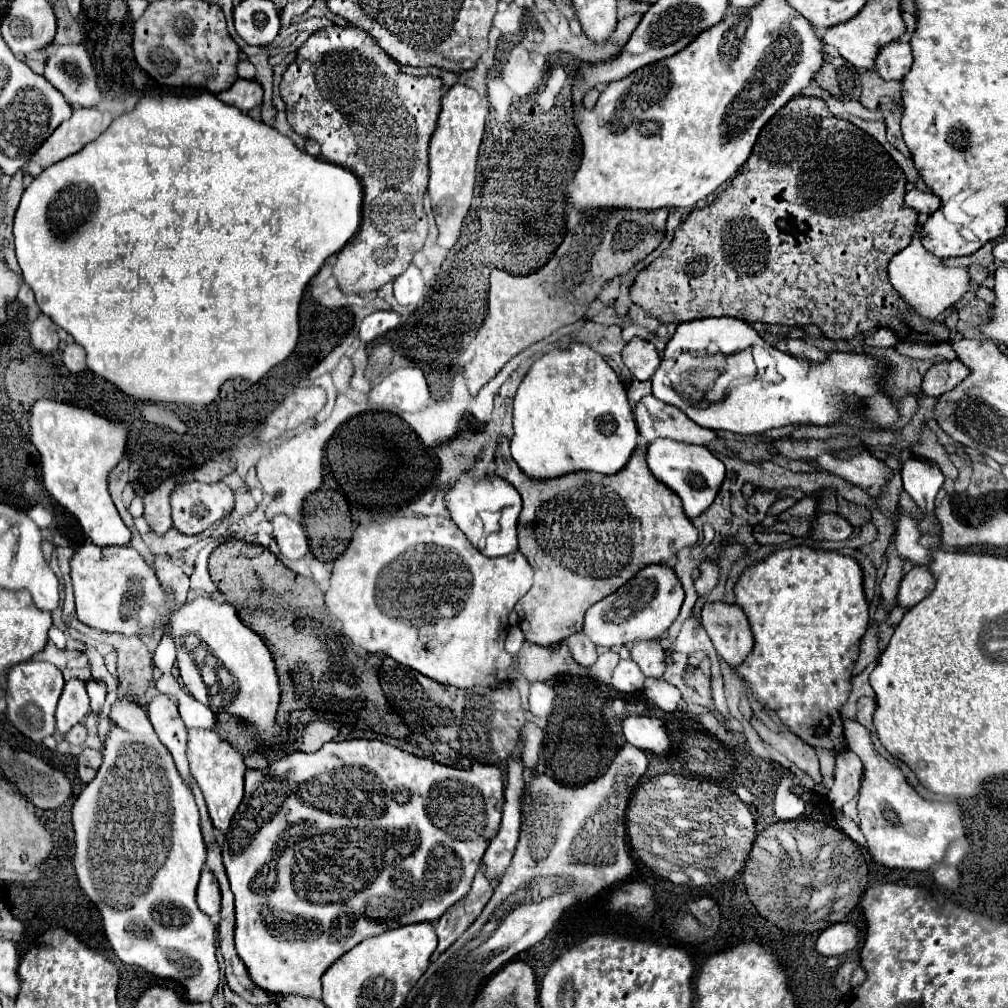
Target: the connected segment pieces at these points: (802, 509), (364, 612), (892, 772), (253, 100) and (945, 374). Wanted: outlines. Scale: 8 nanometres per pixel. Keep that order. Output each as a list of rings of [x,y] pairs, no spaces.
[[[805,495],[801,500],[797,501],[793,507],[779,514],[778,520],[780,522],[785,522],[792,516],[807,518],[816,515],[815,511],[817,511],[818,508],[818,499],[816,496],[813,497],[814,498]]]
[[[391,518],[355,530],[349,548],[335,560],[325,606],[339,620],[343,634],[371,654],[385,652],[399,664],[455,688],[497,686],[509,678],[507,670],[513,668],[513,656],[503,648],[509,632],[507,616],[531,584],[533,570],[521,552],[487,558],[449,518]]]
[[[845,720],[847,748],[863,762],[859,792],[859,826],[867,840],[869,854],[889,868],[929,870],[943,860],[947,848],[963,836],[963,814],[957,802],[937,802],[923,798],[903,776],[897,764],[885,760],[871,742],[869,730],[855,720]]]
[[[235,80],[235,84],[231,88],[227,88],[227,92],[219,92],[217,94],[219,100],[223,100],[225,104],[231,104],[235,108],[239,108],[241,112],[249,112],[251,108],[259,106],[263,102],[263,86],[255,80]]]
[[[961,360],[953,362],[939,362],[923,378],[923,394],[927,396],[941,396],[949,390],[953,390],[959,382],[963,382],[969,376],[969,368]]]

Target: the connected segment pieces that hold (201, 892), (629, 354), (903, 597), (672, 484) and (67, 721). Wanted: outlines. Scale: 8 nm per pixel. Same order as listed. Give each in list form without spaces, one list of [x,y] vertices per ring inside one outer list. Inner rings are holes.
[[[203,868],[201,880],[197,886],[197,904],[207,916],[215,916],[221,908],[221,890],[209,868]]]
[[[633,338],[623,348],[623,362],[637,380],[649,380],[659,368],[659,360],[655,344],[649,340]]]
[[[913,566],[899,586],[897,600],[901,606],[915,606],[921,602],[933,588],[935,588],[935,576],[931,574],[929,566]]]
[[[655,440],[647,448],[647,464],[649,470],[661,480],[667,488],[671,488],[683,502],[685,516],[693,520],[695,516],[703,514],[717,496],[717,490],[725,478],[725,466],[719,458],[715,458],[705,446],[685,444],[675,440]]]
[[[71,678],[65,682],[63,694],[57,704],[57,734],[65,734],[71,726],[83,722],[89,714],[89,696],[85,690],[85,682],[79,678]]]

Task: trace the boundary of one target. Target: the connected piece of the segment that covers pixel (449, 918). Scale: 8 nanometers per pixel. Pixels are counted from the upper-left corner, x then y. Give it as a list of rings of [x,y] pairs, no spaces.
[[[479,866],[471,892],[461,902],[451,906],[439,920],[433,922],[433,928],[439,938],[439,946],[433,952],[433,960],[441,952],[445,952],[473,924],[473,920],[481,914],[481,910],[489,902],[491,894],[493,894],[493,884],[485,876],[485,866]]]

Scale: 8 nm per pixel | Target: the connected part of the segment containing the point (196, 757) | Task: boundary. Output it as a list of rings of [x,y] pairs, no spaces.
[[[191,728],[189,744],[187,744],[187,758],[189,758],[191,774],[205,796],[213,826],[221,832],[227,832],[233,820],[233,814],[237,812],[241,798],[243,798],[243,774],[247,768],[243,762],[243,756],[227,740],[223,740],[215,730]]]

